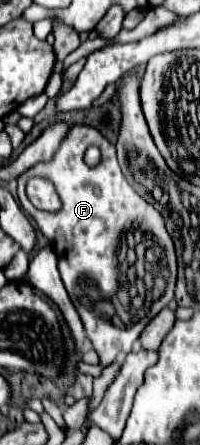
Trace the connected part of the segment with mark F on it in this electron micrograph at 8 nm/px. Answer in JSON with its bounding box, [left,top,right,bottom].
[17,125,177,365]

